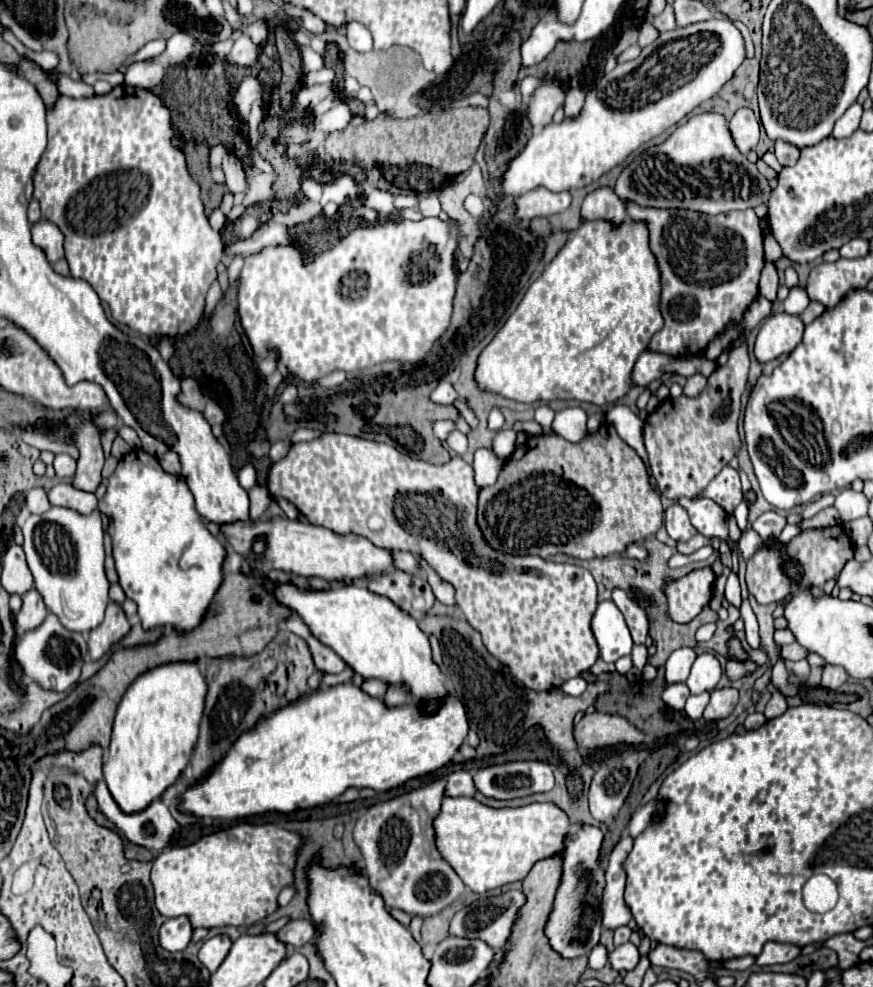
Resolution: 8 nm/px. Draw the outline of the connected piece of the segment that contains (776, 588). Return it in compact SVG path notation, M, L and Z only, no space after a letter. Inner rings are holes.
M777 544L763 546L753 556L753 560L747 560L747 586L757 602L781 602L789 594L793 594L793 584L789 582L789 578L785 578L785 574L781 574L779 564L781 550ZM749 562L755 568L749 568Z

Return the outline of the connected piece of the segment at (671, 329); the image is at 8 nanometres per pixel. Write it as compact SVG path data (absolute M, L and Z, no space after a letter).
M627 206L627 214L633 222L643 222L649 230L649 248L657 258L661 272L661 296L659 310L663 314L663 328L651 338L647 350L661 352L669 356L693 356L703 352L707 344L729 324L739 322L743 312L759 294L759 276L763 270L763 236L759 228L759 218L753 208L733 210L727 214L701 214L693 210L645 210L641 206Z

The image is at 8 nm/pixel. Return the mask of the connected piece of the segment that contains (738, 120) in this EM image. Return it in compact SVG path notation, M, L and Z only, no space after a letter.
M749 108L737 110L727 126L729 126L733 142L741 154L747 154L749 150L753 150L757 146L757 142L759 142L759 120L755 118L753 110L749 110Z

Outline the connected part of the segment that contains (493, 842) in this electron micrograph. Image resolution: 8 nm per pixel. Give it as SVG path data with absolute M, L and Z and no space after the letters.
M443 794L433 830L441 858L473 892L487 892L523 880L533 862L549 854L563 854L563 880L557 890L553 918L549 918L549 926L545 928L549 942L563 958L585 956L599 944L599 898L605 886L603 866L597 862L603 842L603 832L599 828L573 824L555 804L533 802L517 808L491 808L475 798L451 798Z

